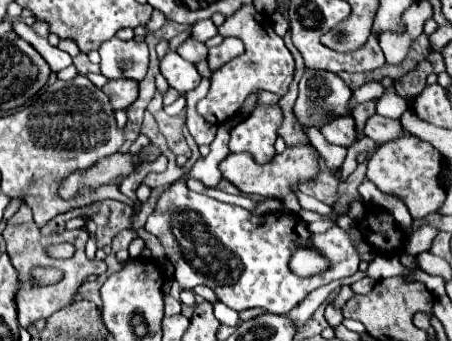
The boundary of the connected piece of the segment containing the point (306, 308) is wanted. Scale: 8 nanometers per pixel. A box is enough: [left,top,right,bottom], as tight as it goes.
[287,270,366,324]

